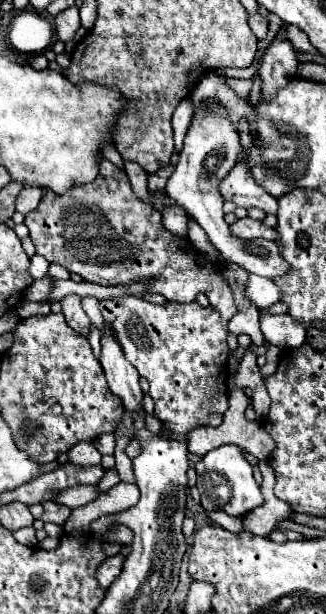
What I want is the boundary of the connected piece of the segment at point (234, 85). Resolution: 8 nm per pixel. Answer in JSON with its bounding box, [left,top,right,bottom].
[227,78,253,100]

